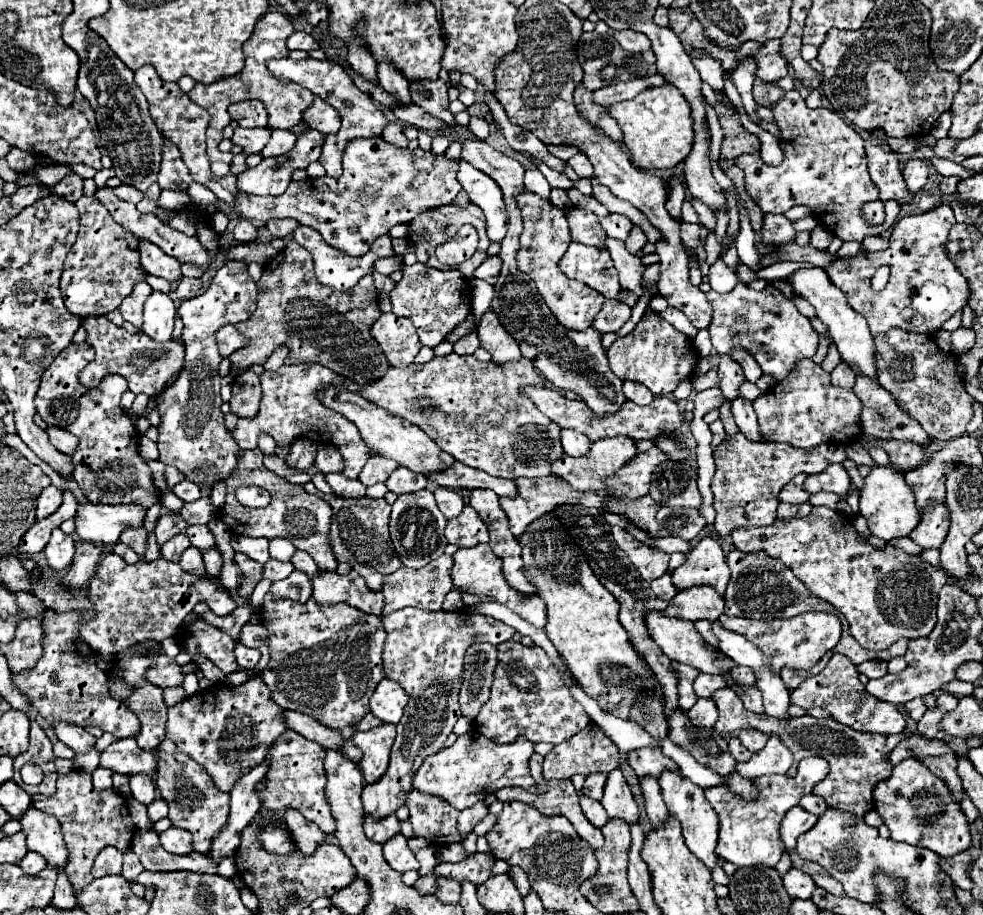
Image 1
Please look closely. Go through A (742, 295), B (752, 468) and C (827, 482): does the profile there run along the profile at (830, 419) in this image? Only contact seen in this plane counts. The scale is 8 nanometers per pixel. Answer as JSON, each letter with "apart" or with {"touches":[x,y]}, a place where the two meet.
{"A":{"touches":[795,367]},"B":{"touches":[803,447]},"C":"apart"}

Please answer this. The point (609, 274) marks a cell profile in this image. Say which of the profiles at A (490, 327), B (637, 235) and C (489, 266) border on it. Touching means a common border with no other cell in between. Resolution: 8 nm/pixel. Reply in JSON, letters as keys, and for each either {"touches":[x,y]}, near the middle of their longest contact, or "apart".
{"A":"apart","B":"apart","C":"apart"}

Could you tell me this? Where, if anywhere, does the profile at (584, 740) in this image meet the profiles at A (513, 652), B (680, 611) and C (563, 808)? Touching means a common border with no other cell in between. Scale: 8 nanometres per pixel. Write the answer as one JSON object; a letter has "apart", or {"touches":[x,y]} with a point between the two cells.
{"A":{"touches":[572,735]},"B":"apart","C":{"touches":[550,778]}}

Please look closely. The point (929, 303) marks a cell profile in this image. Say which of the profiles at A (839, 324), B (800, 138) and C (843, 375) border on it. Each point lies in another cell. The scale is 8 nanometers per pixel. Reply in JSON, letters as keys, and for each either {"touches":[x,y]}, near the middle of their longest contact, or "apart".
{"A":{"touches":[847,301]},"B":{"touches":[893,226]},"C":"apart"}

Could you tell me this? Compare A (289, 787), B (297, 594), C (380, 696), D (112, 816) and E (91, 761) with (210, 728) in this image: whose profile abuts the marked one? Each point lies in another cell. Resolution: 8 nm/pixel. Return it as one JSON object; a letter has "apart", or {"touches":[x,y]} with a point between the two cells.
{"A":{"touches":[274,741]},"B":"apart","C":"apart","D":"apart","E":"apart"}

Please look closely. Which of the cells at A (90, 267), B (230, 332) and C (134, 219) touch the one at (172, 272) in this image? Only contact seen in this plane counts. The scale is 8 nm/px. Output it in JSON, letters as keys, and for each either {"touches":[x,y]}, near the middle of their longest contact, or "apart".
{"A":{"touches":[140,261]},"B":"apart","C":{"touches":[161,249]}}

